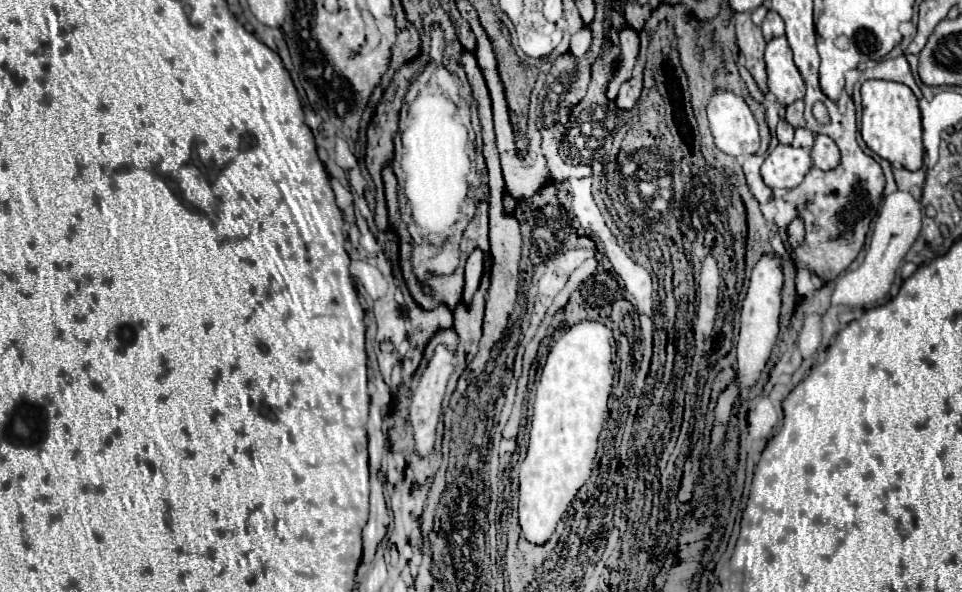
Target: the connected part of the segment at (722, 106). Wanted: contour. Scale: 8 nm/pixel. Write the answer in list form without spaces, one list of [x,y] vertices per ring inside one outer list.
[[[723,90],[715,92],[709,100],[707,116],[715,144],[725,154],[741,156],[759,150],[759,128],[741,96]]]

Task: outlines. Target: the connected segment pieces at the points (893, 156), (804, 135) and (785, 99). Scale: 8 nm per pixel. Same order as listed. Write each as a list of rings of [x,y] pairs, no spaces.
[[[867,80],[861,88],[863,96],[863,126],[861,136],[865,144],[889,160],[891,164],[901,164],[907,170],[919,170],[923,166],[923,128],[921,128],[921,112],[915,94],[909,86],[901,86],[899,82],[885,80]]]
[[[806,128],[795,129],[794,139],[792,142],[797,148],[811,148],[813,146],[813,138]]]
[[[773,38],[773,42],[765,48],[765,64],[767,64],[767,86],[769,92],[777,98],[777,102],[787,108],[789,104],[803,100],[805,82],[793,62],[793,52],[787,44],[787,38]]]

